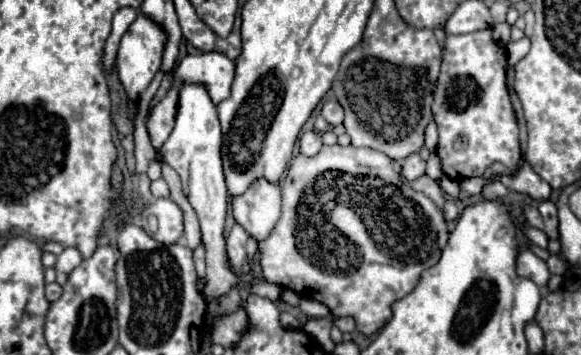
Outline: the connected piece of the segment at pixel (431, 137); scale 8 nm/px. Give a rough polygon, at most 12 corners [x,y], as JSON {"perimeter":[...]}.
{"perimeter":[[431,122],[425,130],[425,148],[435,152],[437,124]]}

